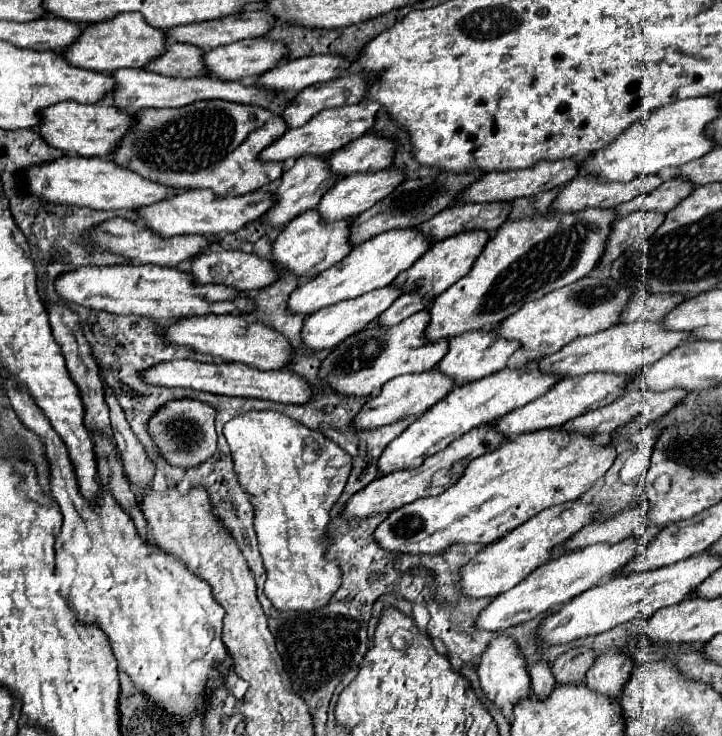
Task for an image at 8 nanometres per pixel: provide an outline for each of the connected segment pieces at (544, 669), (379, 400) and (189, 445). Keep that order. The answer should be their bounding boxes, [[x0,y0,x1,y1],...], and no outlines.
[[529,662,555,700],[351,370,453,430],[147,398,217,470]]

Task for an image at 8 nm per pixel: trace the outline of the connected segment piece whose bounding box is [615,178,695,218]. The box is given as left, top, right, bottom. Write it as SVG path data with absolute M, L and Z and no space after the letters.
M671 178L667 182L663 182L659 188L651 190L651 194L643 194L635 200L629 200L625 204L619 204L615 208L617 218L625 218L627 214L633 214L637 210L651 210L651 212L669 212L673 206L677 206L679 200L683 200L685 196L691 194L695 186L691 186L689 182L681 182L677 178Z

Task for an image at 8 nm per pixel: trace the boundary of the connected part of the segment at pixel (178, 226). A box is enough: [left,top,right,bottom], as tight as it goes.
[135,190,273,236]

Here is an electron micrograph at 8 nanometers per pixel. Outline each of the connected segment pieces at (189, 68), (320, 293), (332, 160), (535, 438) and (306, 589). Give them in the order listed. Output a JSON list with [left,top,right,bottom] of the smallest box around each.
[[145,44,203,78],[287,228,431,316],[327,134,395,178],[373,428,617,554],[223,412,351,610]]

